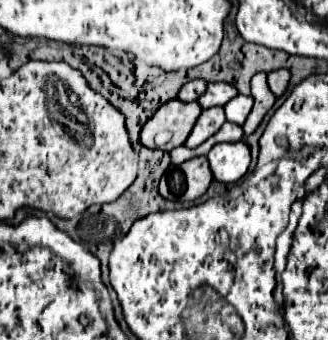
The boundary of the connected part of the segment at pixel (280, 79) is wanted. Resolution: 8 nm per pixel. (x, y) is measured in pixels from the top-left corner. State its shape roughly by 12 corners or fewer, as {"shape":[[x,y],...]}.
{"shape":[[275,70],[269,76],[269,88],[281,96],[289,84],[287,70]]}

